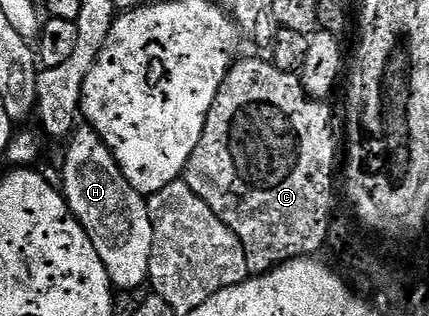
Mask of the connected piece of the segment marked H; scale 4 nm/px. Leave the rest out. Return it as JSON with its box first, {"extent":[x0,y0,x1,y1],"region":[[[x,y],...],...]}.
{"extent":[62,132,156,290],"region":[[[91,132],[81,138],[71,139],[72,147],[68,150],[68,160],[64,166],[70,173],[64,178],[62,193],[68,199],[68,207],[73,216],[82,224],[84,231],[90,236],[92,246],[98,252],[102,264],[108,273],[113,287],[120,290],[136,290],[149,281],[148,269],[156,248],[156,229],[152,226],[152,213],[148,210],[148,198],[134,189],[123,168],[116,162],[116,155],[108,149],[108,145],[100,134]]]}

